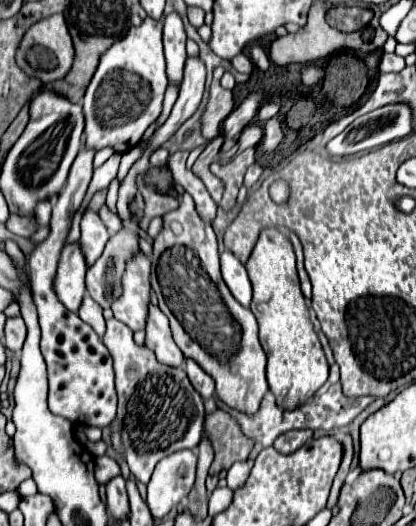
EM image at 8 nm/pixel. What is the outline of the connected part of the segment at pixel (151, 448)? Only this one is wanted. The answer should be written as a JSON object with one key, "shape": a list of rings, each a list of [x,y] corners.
{"shape":[[[107,321],[103,343],[115,361],[115,387],[119,395],[117,423],[121,427],[125,461],[133,477],[147,485],[155,465],[165,455],[199,445],[205,421],[203,401],[183,369],[161,365],[151,349],[139,347],[133,341],[133,331],[121,325],[121,321]]]}

